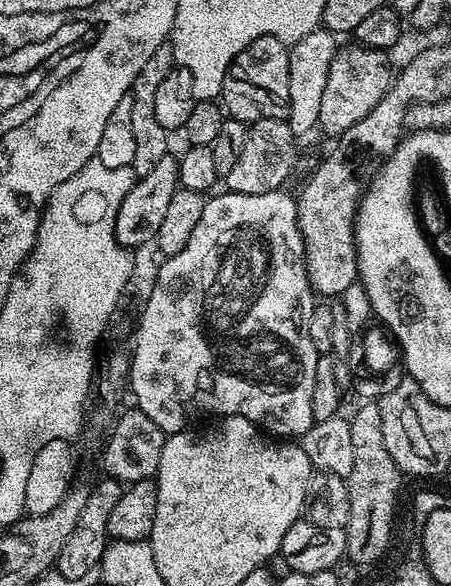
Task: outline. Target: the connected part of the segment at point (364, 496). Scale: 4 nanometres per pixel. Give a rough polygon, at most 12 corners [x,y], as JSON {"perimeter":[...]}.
{"perimeter":[[379,405],[350,414],[347,561],[392,542],[402,471],[386,452]]}

